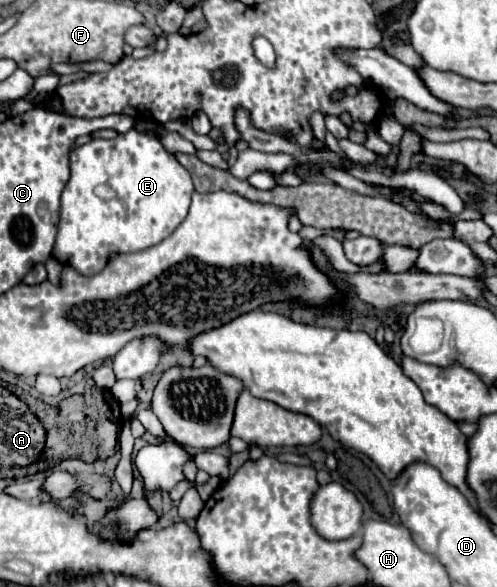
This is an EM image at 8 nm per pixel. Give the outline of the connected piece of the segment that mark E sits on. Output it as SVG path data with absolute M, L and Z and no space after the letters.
M130 129L116 139L92 139L90 143L72 149L70 179L60 199L60 223L52 255L62 263L72 265L82 275L96 275L104 269L112 253L136 253L164 241L164 237L168 237L188 215L192 193L194 185L190 173L154 135Z

